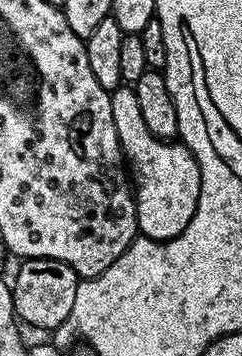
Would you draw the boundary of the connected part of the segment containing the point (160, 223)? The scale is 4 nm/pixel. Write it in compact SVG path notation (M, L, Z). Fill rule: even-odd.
M118 87L109 94L111 99L111 119L115 119L115 131L121 144L121 156L127 162L132 184L135 186L137 203L137 228L140 236L150 241L170 241L191 223L199 203L201 190L201 172L195 155L186 145L177 139L166 139L151 135L147 131L147 123L143 123L143 115L139 115L139 99L132 87Z

